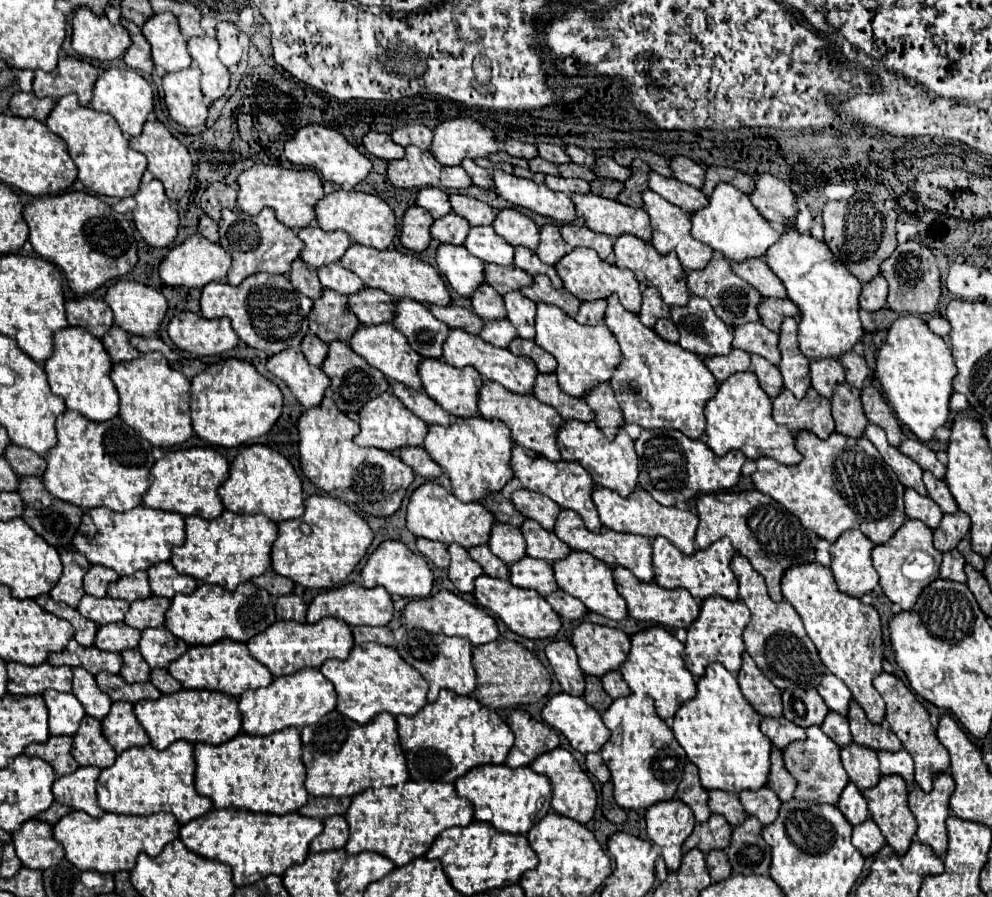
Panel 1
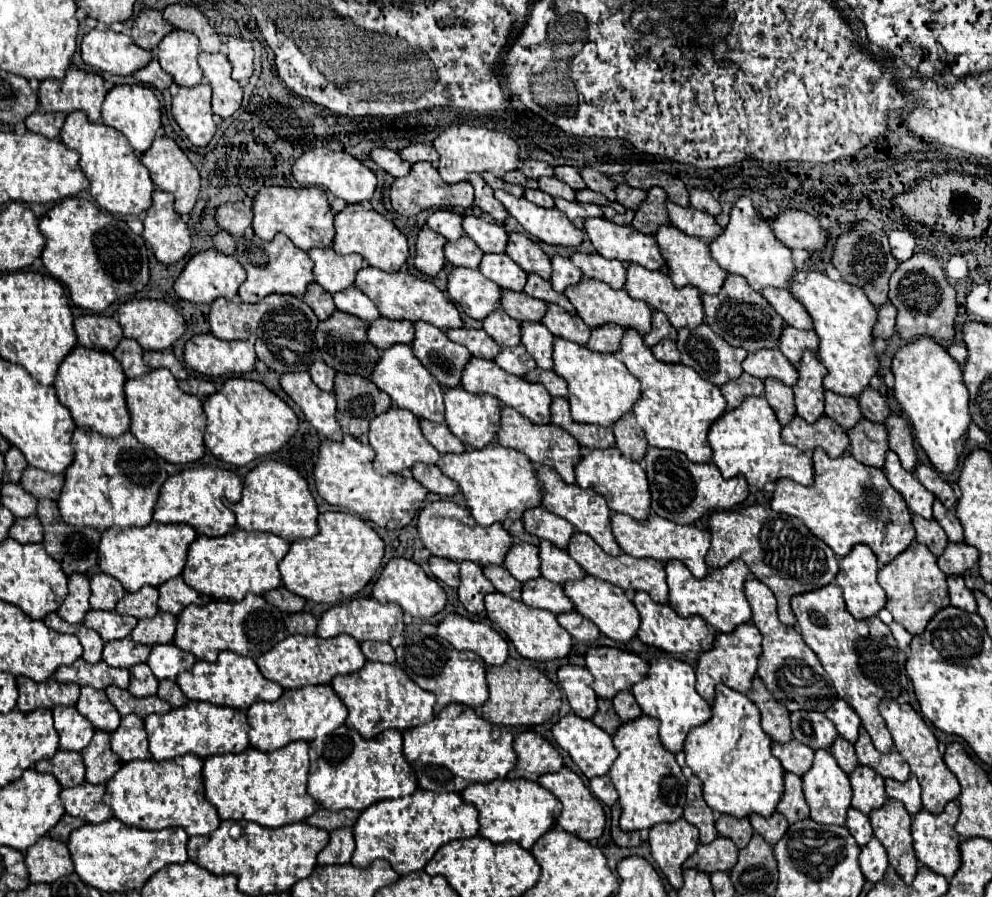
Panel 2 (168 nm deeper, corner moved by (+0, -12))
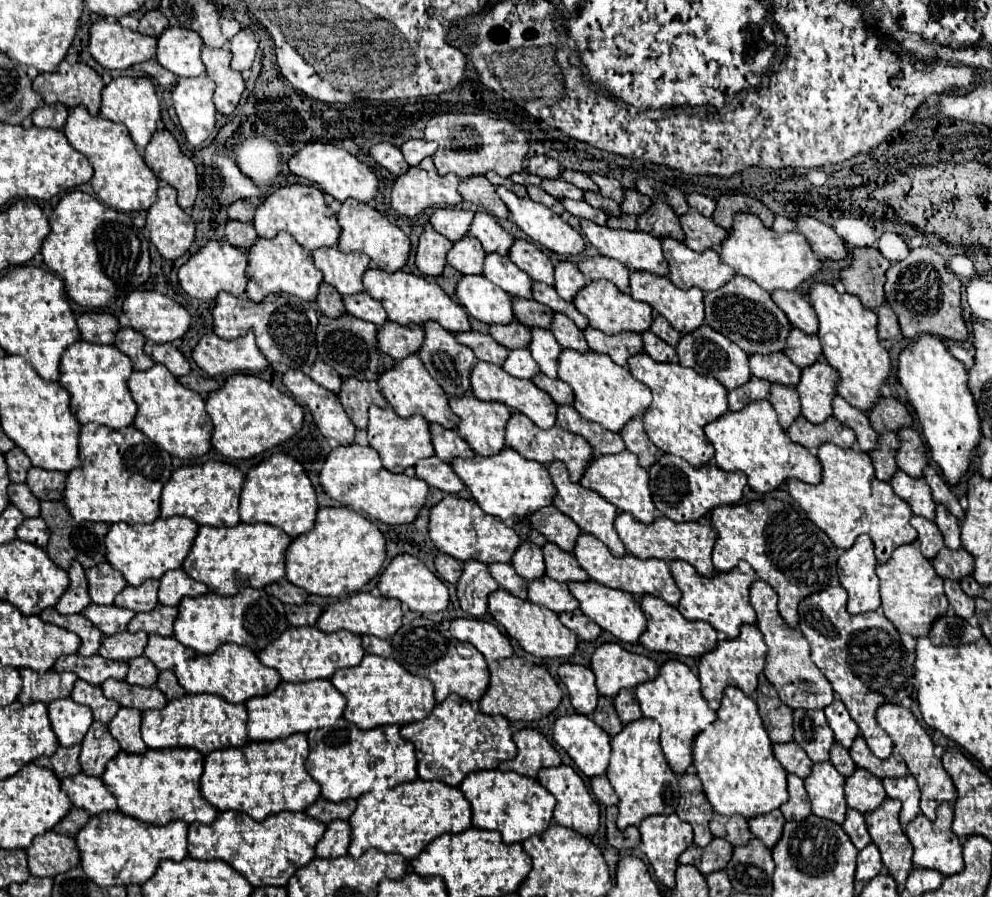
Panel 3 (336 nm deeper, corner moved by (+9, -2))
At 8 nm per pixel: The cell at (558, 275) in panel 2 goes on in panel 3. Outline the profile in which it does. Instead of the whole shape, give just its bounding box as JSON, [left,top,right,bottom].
[555,262,585,300]

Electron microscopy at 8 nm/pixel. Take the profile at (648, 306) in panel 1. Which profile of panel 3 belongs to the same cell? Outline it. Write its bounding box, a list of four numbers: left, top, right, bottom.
[649,316,681,346]

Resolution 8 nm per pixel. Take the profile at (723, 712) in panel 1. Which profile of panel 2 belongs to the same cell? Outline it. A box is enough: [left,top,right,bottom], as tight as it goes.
[684,684,784,818]

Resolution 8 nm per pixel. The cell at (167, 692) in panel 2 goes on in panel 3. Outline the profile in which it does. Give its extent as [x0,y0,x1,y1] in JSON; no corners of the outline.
[155,670,185,700]

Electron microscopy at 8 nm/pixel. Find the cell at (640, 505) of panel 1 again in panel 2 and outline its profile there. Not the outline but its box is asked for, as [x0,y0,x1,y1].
[612,514,710,578]

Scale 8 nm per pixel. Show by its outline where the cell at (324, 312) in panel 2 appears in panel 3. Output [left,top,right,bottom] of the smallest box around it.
[315,282,345,318]

